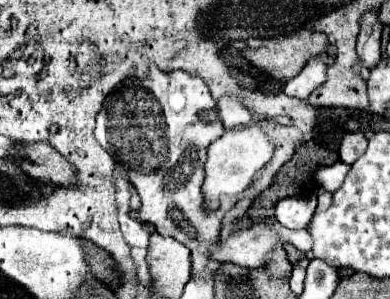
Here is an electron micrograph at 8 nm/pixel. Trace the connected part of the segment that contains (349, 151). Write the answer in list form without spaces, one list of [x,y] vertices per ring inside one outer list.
[[[348,132],[340,142],[340,160],[346,164],[354,164],[366,150],[366,138],[362,132]]]

